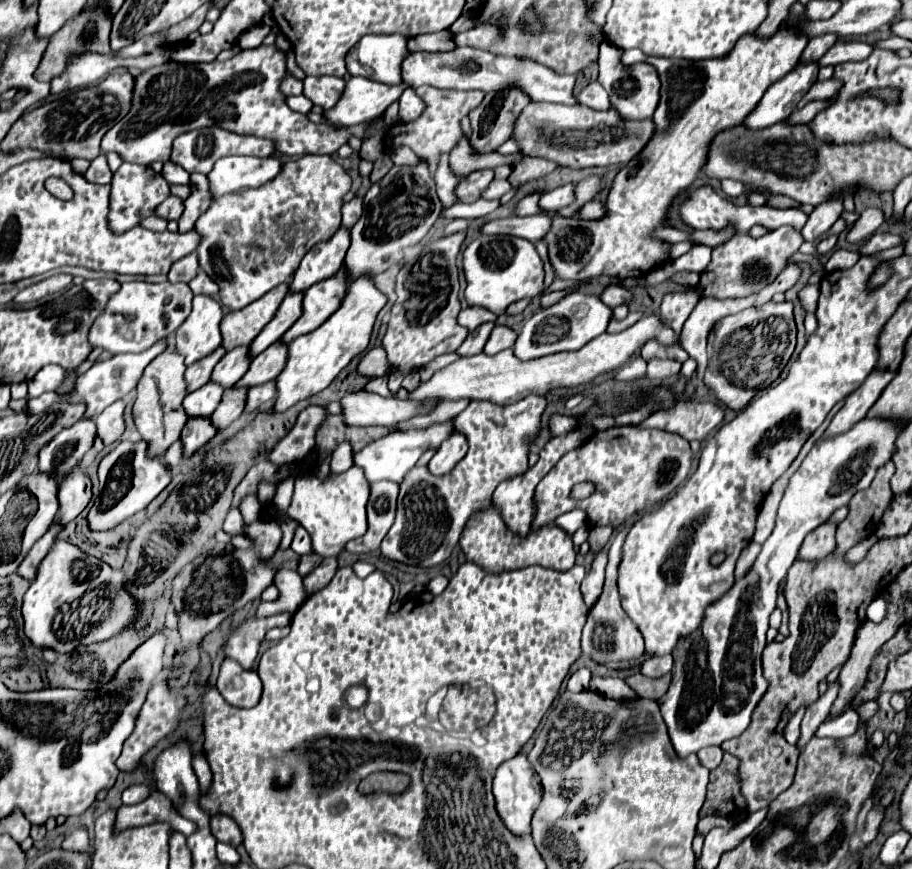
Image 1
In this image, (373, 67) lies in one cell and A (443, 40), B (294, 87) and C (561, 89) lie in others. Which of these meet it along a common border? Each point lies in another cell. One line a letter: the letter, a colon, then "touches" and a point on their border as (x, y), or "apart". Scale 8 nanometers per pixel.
A: touches (408, 46)
B: apart
C: touches (401, 65)

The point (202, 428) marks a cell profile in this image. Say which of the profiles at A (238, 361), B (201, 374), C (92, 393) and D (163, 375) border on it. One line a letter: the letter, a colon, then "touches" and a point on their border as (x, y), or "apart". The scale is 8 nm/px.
A: apart
B: apart
C: apart
D: touches (182, 428)

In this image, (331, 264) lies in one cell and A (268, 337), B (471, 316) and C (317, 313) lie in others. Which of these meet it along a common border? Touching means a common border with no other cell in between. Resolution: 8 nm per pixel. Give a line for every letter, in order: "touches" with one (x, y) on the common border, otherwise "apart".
A: touches (296, 291)
B: apart
C: touches (324, 279)

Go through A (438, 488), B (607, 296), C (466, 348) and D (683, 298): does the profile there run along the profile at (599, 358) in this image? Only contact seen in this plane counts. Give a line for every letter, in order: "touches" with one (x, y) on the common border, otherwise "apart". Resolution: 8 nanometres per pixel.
A: touches (507, 403)
B: apart
C: touches (471, 355)
D: touches (664, 322)

